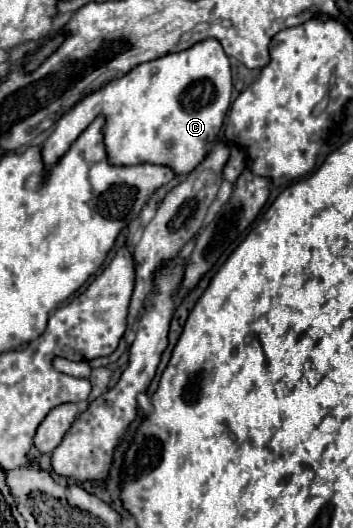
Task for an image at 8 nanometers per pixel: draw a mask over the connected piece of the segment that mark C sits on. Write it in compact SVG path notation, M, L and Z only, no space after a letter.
M207 39L207 41L197 43L191 49L181 51L181 53L171 53L167 57L143 63L143 65L131 69L121 79L115 79L115 81L107 83L103 89L83 97L75 107L71 107L71 111L67 111L55 123L53 133L41 145L45 173L51 171L51 167L69 151L71 143L99 115L105 119L103 143L105 143L105 151L107 151L111 165L129 167L129 165L151 163L151 165L171 167L177 175L191 173L207 157L207 153L211 151L211 147L217 141L223 119L231 105L231 89L233 89L233 77L231 77L229 57L225 55L225 51L217 39Z

